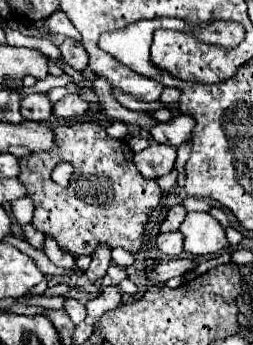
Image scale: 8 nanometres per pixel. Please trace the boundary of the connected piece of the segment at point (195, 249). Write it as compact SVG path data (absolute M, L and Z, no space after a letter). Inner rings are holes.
M187 213L179 231L183 233L185 251L193 257L213 255L229 245L221 223L213 219L209 213Z

